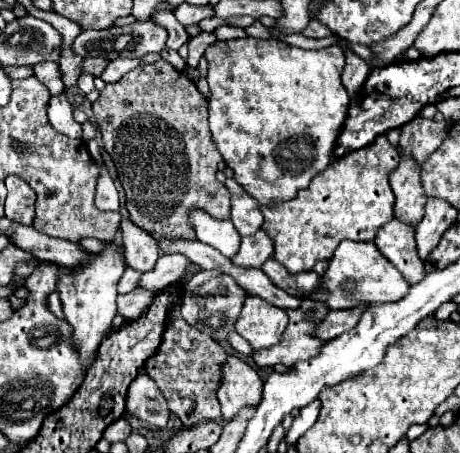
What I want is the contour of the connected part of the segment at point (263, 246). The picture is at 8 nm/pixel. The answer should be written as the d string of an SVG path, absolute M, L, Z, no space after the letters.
M259 230L253 236L241 238L241 248L231 258L231 262L243 268L261 268L263 262L269 258L271 258L271 240L263 230Z

